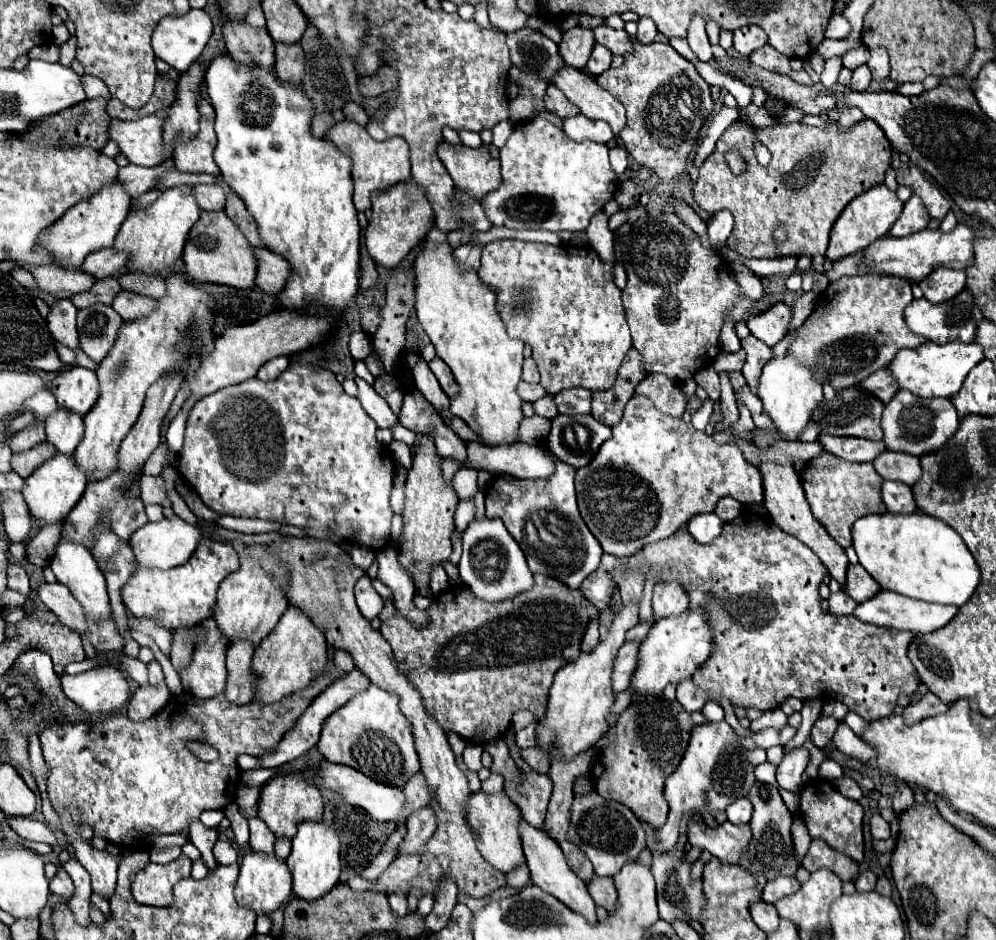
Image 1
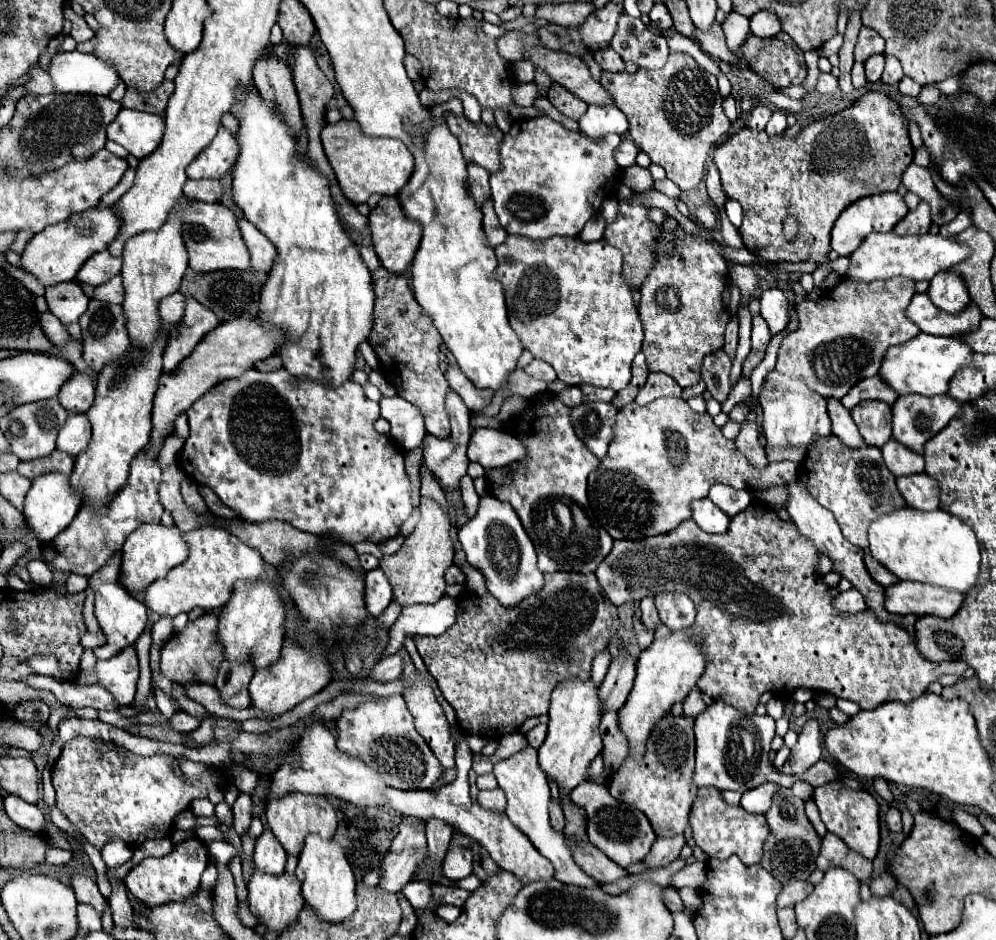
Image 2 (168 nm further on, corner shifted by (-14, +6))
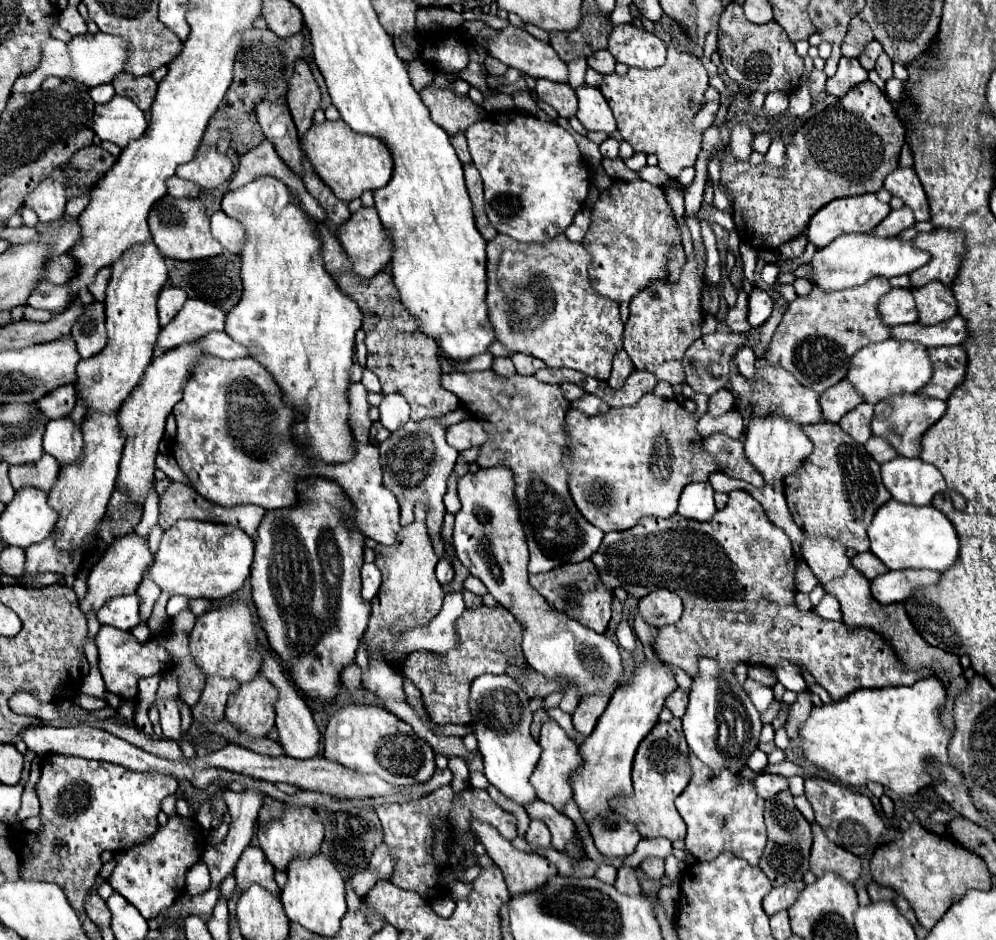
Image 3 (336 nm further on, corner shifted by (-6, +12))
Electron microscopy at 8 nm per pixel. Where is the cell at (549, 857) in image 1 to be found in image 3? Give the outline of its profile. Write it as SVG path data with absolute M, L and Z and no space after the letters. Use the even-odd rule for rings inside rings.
M482 674L472 682L468 708L472 714L472 734L484 756L488 782L518 804L532 802L536 792L530 786L530 776L540 760L540 744L530 734L532 710L524 688L508 674Z

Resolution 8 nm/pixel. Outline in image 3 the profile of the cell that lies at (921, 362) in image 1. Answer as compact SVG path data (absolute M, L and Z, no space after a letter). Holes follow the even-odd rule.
M884 340L870 344L852 356L852 364L848 368L846 380L856 388L864 402L876 404L886 400L888 396L896 394L914 394L918 392L932 376L932 362L924 346L914 342L898 342L898 340Z

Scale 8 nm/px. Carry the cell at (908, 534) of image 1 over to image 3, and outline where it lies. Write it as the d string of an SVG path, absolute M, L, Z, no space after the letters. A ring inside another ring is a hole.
M888 500L876 514L868 528L870 550L888 570L930 568L936 572L948 570L958 560L958 534L950 520L934 506L908 506L898 500Z

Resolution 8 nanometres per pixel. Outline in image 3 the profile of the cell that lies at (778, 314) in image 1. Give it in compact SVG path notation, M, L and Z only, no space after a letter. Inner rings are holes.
M754 288L748 294L748 324L752 324L754 328L758 328L760 324L764 324L768 320L768 316L772 314L772 298L768 296L766 290Z

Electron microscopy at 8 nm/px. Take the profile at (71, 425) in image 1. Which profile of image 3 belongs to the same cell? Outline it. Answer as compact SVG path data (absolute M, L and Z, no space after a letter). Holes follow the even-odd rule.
M70 418L50 420L44 432L44 450L62 466L74 464L82 456L82 432Z

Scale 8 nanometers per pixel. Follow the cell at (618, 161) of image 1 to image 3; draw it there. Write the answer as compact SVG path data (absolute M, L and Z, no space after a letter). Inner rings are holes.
M608 138L600 144L600 154L604 158L616 158L618 156L618 146L620 146L620 142L616 138Z

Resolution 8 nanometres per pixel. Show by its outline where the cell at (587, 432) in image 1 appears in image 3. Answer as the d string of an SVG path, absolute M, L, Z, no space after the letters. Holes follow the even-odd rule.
M586 394L582 400L572 402L572 408L580 408L584 414L588 414L588 416L596 416L596 414L604 414L604 412L608 412L610 406L608 406L606 402L602 402L602 400L598 400L596 396Z

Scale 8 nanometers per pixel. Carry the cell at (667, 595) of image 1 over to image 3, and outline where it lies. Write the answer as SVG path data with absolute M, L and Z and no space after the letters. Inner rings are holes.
M654 590L638 600L638 614L656 628L676 624L682 616L682 600L670 590Z

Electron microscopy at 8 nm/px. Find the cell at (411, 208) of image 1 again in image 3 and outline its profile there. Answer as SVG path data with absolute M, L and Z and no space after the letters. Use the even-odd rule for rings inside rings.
M362 208L360 212L352 214L336 232L344 252L348 254L348 258L352 260L352 270L358 272L360 278L372 278L374 274L378 274L380 270L384 270L384 266L390 262L390 250L392 244L388 240L388 236L384 234L384 228L380 224L378 212L376 208Z

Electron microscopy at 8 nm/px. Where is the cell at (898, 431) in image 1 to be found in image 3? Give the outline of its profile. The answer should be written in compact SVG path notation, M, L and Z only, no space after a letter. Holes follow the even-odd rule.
M900 394L892 396L888 400L882 400L874 406L874 418L870 422L872 434L878 438L884 438L900 456L908 458L918 458L920 456L920 438L924 432L942 418L946 412L946 404L942 400L934 398L924 398L920 394Z

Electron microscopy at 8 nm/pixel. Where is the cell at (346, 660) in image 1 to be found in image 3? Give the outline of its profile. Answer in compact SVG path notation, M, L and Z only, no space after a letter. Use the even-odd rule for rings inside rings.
M350 664L350 666L344 668L344 672L342 672L342 684L350 692L354 692L356 688L360 688L360 668L356 664Z

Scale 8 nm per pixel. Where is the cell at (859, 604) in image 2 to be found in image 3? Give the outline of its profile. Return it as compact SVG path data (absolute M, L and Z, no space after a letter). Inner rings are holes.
M824 594L824 598L820 600L820 604L814 608L818 616L822 616L824 620L842 620L842 612L840 612L840 604L836 598L832 598L830 594Z

